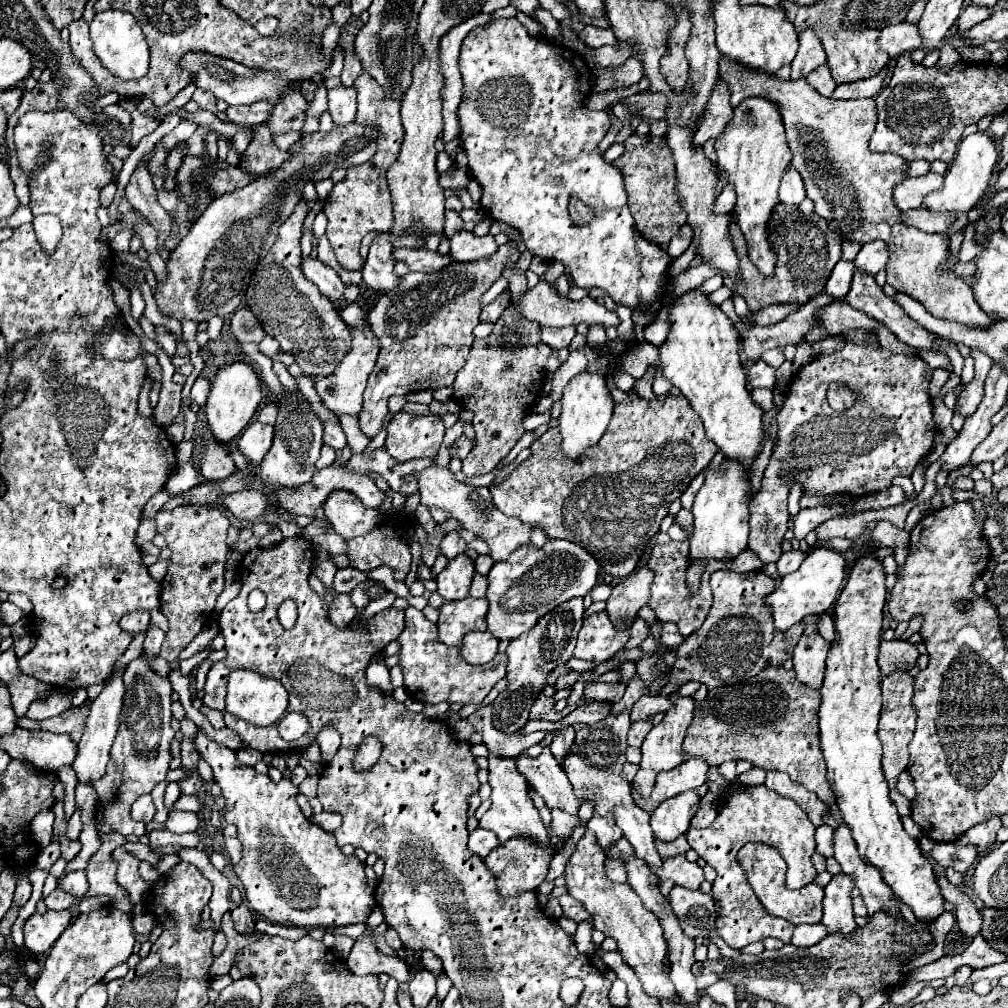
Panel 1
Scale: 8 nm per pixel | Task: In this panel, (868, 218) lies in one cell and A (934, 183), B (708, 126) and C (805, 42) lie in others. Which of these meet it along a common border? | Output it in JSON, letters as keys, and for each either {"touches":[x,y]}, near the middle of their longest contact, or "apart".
{"A":{"touches":[894,198]},"B":{"touches":[729,91]},"C":{"touches":[797,79]}}

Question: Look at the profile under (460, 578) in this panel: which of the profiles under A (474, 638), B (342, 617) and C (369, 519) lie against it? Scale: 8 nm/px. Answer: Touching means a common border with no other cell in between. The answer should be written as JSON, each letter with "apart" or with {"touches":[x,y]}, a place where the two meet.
{"A":"apart","B":"apart","C":"apart"}

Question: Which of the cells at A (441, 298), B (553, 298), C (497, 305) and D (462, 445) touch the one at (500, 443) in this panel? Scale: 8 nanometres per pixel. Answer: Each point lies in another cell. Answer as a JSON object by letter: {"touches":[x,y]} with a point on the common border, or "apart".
{"A":{"touches":[465,362]},"B":{"touches":[525,317]},"C":{"touches":[501,313]},"D":{"touches":[469,453]}}

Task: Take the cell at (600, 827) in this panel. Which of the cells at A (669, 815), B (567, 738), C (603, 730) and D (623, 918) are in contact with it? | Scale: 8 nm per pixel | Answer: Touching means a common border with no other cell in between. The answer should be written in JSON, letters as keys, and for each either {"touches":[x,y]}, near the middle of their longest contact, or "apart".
{"A":"apart","B":"apart","C":{"touches":[613,818]},"D":{"touches":[596,839]}}

